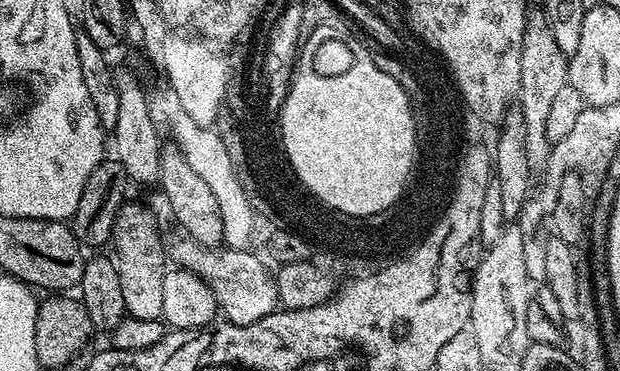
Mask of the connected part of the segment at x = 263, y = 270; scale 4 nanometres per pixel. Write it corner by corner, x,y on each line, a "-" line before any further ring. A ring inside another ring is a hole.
182,238
170,245
169,256
178,267
196,272
206,280
215,296
218,311
225,315
226,323
249,326
280,307
279,295
275,286
272,269
267,269
251,250
220,246
206,248
196,240
-
175,259
175,260
174,260

